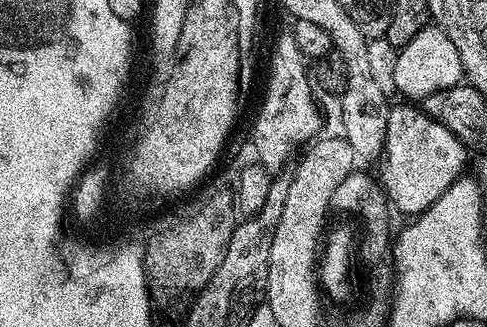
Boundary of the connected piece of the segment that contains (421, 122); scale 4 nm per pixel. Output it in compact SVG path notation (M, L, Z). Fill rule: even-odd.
M394 104L389 111L383 154L385 166L379 181L388 204L396 212L398 209L408 215L420 215L466 172L465 160L470 150L441 121L431 119L412 104L400 104Z

